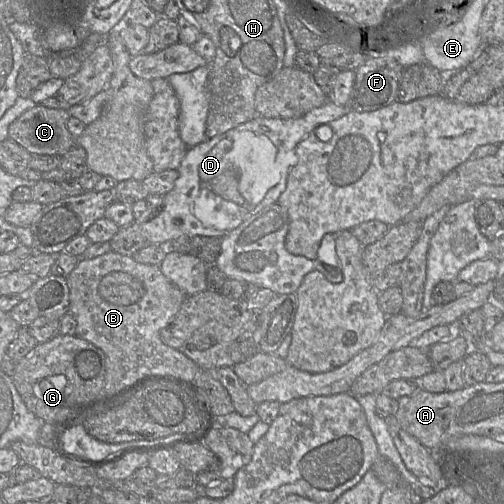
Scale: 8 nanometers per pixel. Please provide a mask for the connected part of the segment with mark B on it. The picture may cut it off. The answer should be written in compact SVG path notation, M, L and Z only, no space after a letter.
M110 251L92 259L79 259L66 279L69 313L77 322L76 336L102 350L106 357L104 401L113 400L142 379L167 376L194 381L202 371L160 338L160 331L171 323L187 297L163 275L160 265L139 263Z

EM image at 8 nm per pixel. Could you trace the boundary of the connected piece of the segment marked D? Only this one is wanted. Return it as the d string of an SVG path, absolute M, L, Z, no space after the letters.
M327 100L322 106L313 108L297 118L256 116L234 129L188 148L177 169L179 176L174 187L163 196L162 211L151 220L140 223L148 245L168 245L171 240L184 235L223 237L247 220L245 214L253 207L255 207L255 213L258 213L264 207L277 203L286 188L290 170L298 162L297 144L318 126L336 120L345 114L345 107Z

